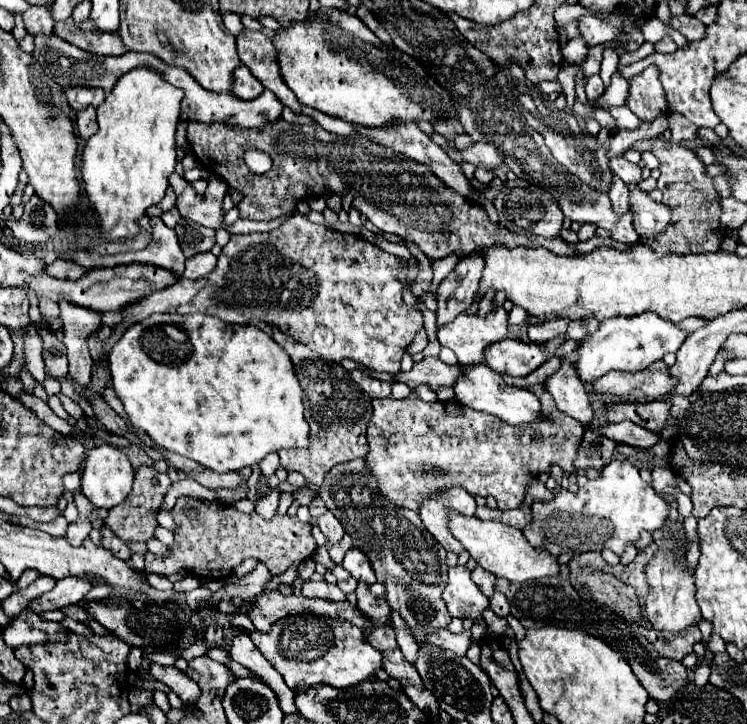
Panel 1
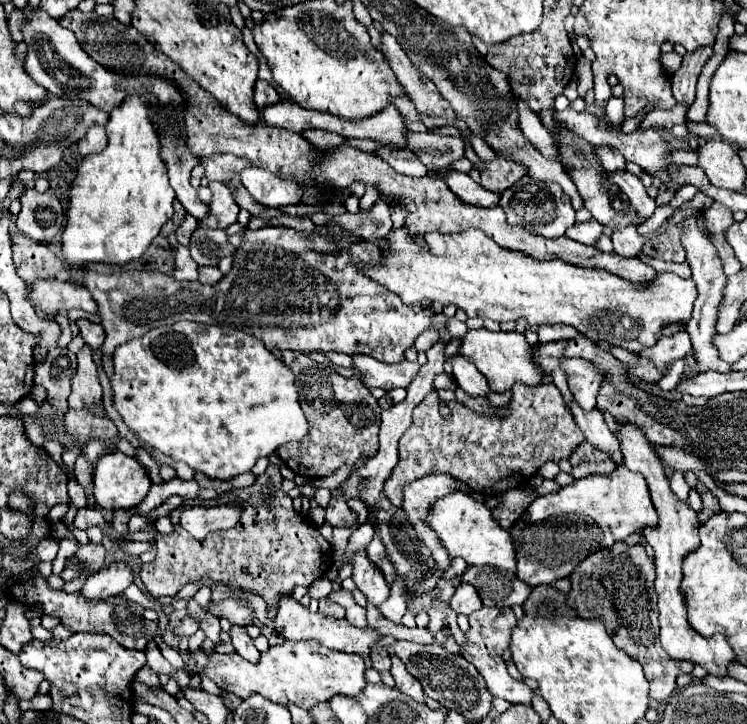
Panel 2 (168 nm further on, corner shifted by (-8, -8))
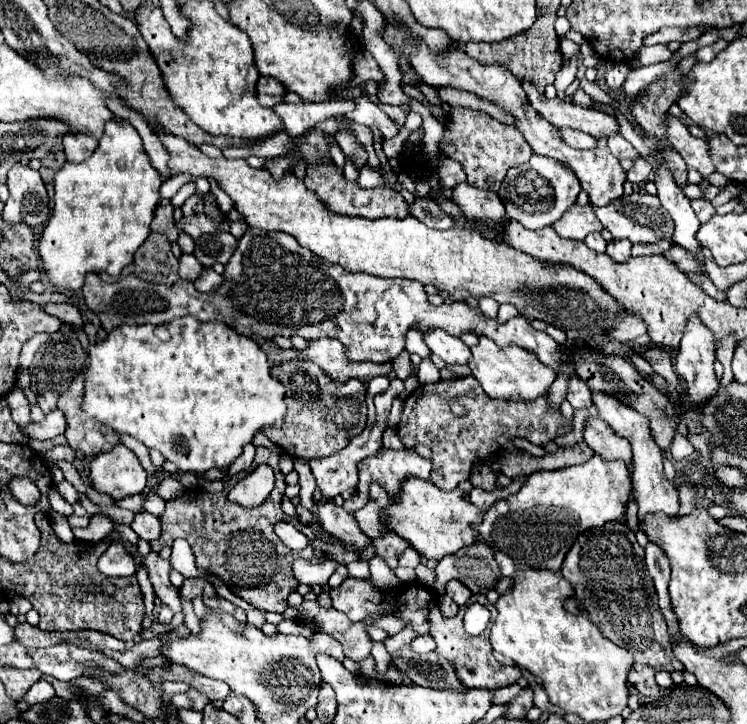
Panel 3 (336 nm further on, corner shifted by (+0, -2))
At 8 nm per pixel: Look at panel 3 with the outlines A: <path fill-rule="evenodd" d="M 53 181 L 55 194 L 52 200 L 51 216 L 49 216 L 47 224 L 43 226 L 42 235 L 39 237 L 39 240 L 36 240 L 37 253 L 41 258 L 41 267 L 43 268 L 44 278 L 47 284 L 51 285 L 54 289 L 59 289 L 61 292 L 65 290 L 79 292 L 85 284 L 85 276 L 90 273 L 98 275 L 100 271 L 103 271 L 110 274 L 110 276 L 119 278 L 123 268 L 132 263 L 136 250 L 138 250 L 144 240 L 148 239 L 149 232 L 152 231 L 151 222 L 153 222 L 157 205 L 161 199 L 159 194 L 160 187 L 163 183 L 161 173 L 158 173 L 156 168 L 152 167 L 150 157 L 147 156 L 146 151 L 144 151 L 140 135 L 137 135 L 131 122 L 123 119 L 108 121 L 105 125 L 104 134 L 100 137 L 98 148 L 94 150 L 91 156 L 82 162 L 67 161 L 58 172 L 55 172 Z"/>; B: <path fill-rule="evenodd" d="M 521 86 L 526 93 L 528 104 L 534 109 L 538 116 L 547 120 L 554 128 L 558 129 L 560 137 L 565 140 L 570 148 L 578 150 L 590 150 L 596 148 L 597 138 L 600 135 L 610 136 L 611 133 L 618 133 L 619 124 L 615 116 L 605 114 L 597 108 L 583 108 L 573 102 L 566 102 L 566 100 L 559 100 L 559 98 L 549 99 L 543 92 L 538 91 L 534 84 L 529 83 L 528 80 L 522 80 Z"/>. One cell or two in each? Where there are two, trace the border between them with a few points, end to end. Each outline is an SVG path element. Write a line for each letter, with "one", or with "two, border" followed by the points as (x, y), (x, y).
A: one
B: two, border (558, 129), (561, 127), (578, 129), (596, 138)

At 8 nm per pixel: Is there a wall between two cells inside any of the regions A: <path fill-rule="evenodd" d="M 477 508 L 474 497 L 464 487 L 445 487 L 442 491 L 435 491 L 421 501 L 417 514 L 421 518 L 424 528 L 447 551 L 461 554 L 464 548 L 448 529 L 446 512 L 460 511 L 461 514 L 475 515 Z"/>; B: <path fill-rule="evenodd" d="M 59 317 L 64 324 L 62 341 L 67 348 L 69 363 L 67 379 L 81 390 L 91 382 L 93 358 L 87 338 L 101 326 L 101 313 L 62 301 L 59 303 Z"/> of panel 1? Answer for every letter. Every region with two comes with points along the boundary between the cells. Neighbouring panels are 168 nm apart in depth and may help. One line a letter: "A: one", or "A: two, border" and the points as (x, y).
A: one
B: one

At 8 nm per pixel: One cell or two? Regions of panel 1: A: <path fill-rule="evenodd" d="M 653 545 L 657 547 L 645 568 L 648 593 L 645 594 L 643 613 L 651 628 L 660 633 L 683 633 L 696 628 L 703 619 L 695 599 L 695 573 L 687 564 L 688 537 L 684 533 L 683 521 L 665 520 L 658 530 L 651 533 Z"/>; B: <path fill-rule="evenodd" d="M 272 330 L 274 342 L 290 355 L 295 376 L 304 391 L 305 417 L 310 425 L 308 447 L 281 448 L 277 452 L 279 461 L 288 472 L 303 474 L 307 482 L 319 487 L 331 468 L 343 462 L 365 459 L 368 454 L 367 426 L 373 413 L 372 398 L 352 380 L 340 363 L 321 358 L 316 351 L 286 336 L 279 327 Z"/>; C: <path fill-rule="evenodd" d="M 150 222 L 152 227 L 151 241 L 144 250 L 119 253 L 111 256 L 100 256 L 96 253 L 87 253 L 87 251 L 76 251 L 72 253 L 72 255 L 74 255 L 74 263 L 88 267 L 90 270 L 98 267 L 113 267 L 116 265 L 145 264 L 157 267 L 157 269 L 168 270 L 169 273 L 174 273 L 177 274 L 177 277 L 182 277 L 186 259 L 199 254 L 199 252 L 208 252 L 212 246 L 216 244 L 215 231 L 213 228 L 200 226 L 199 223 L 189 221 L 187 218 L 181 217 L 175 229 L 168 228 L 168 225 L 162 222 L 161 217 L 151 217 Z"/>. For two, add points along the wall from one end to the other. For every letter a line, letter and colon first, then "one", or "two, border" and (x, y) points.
A: one
B: one
C: two, border (175, 229), (179, 247), (186, 258)

